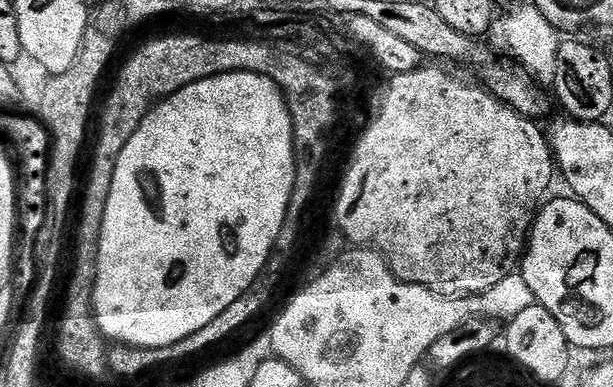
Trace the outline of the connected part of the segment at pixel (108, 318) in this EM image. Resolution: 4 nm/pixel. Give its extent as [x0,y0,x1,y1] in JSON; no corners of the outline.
[92,70,297,350]

